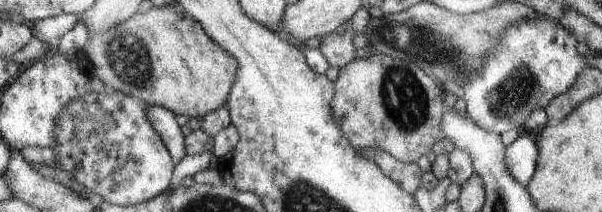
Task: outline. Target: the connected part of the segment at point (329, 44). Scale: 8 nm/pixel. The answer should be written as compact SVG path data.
M335 31L320 36L320 40L317 49L328 62L328 67L340 69L356 58L356 48L352 44L350 34L338 34Z

